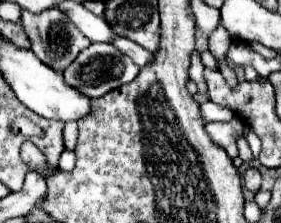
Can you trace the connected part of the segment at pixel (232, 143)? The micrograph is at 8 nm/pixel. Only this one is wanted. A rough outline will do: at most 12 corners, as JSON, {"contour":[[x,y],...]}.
{"contour":[[240,119],[208,123],[210,137],[236,159],[236,139],[244,135]]}

